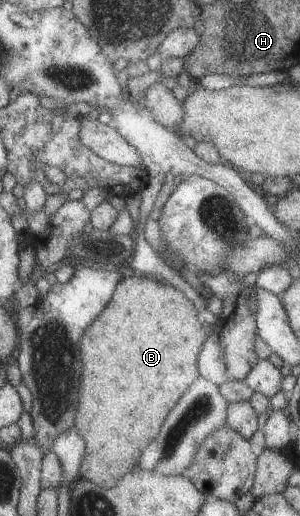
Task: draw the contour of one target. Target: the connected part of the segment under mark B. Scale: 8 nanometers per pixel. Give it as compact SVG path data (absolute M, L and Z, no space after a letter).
M127 272L116 283L104 310L100 311L80 337L80 360L84 368L82 382L79 382L74 426L84 439L85 453L79 466L79 477L109 489L136 468L139 456L147 444L156 438L170 408L199 377L197 356L208 334L196 319L197 313L183 292L172 285L160 283L158 279Z

